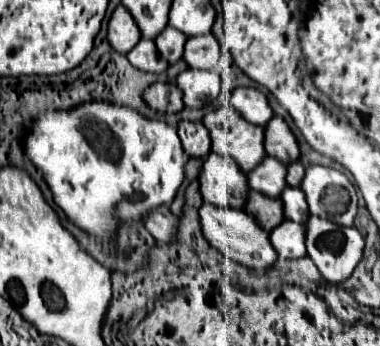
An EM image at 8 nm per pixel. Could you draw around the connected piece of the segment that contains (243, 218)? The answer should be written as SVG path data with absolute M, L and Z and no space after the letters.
M215 205L201 207L201 229L205 239L217 247L227 259L237 261L249 269L269 269L277 261L277 251L269 241L269 233L261 229L257 219L245 209L221 209Z

